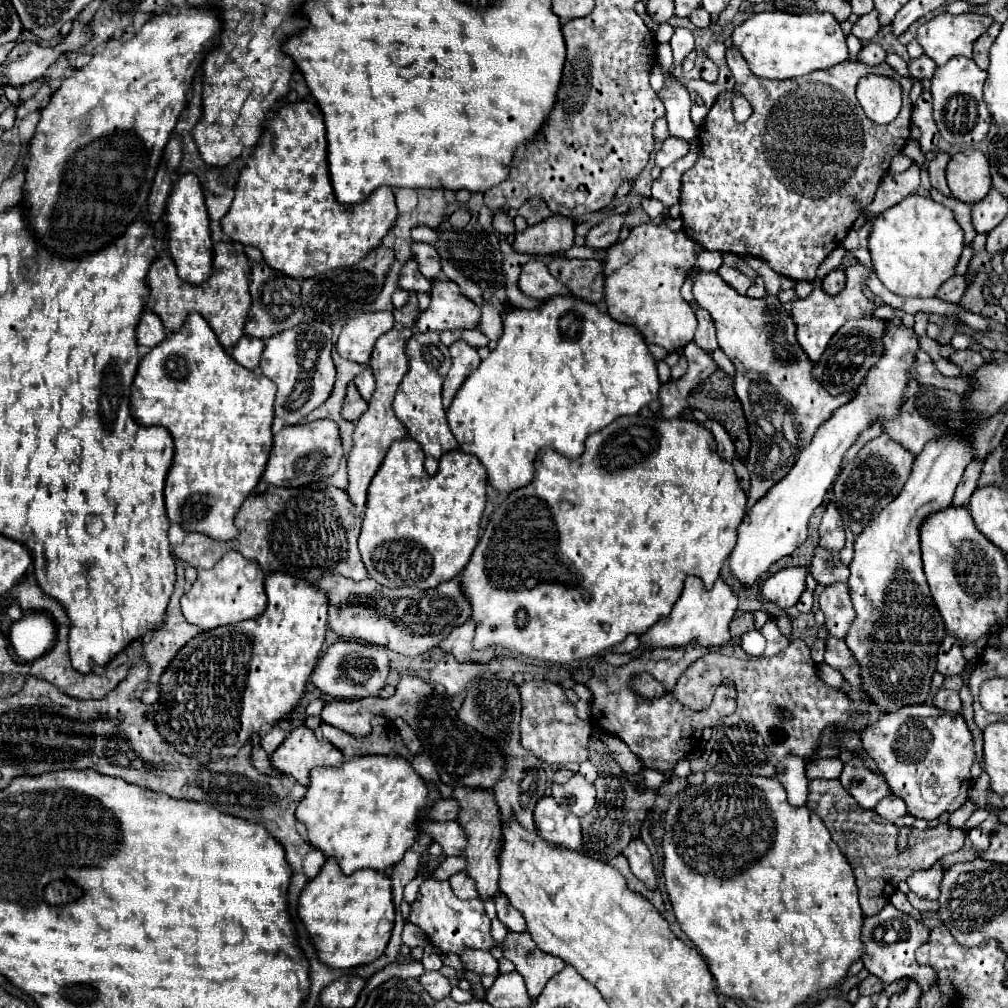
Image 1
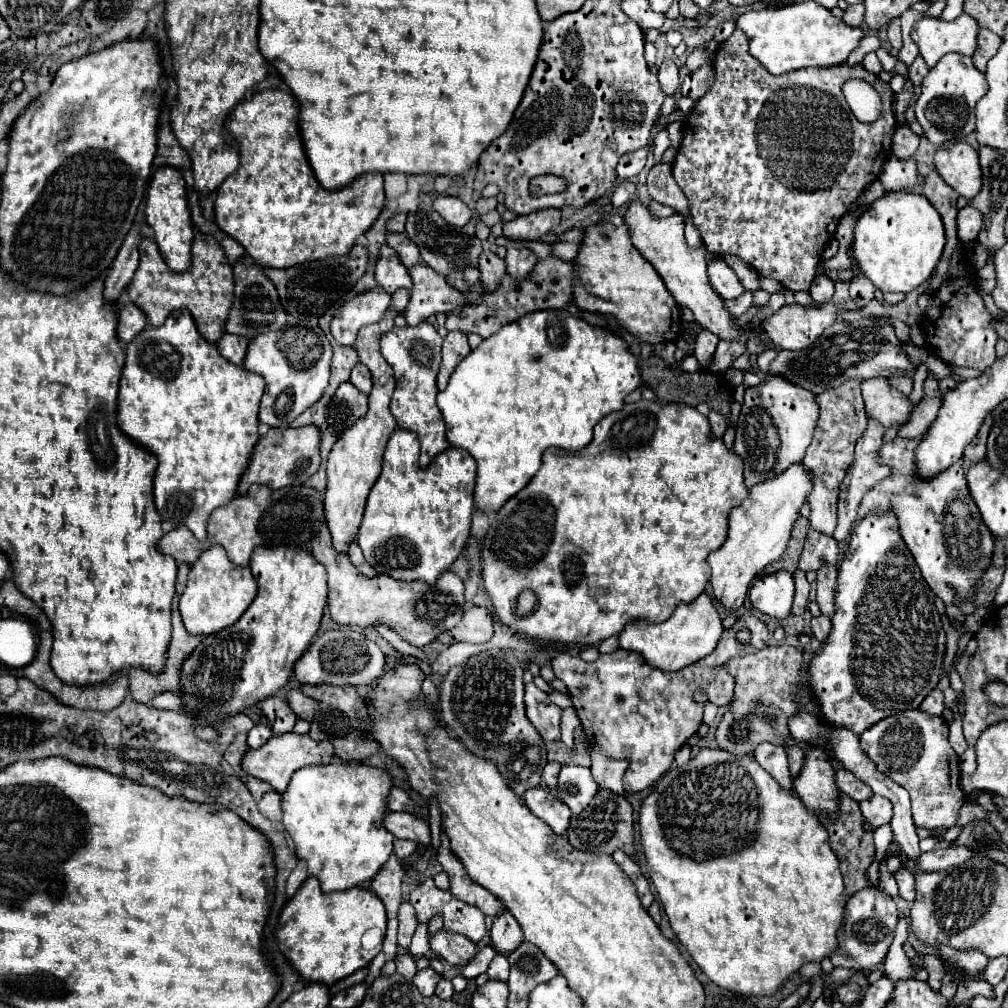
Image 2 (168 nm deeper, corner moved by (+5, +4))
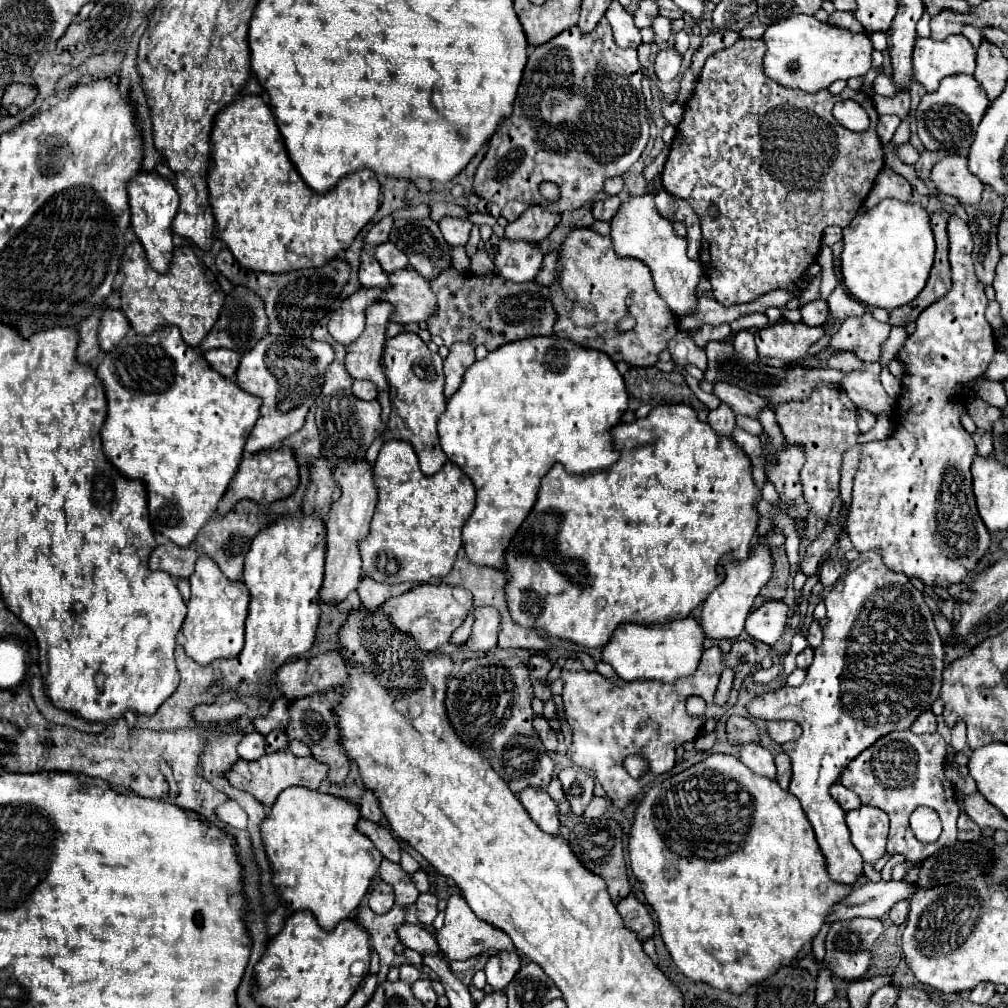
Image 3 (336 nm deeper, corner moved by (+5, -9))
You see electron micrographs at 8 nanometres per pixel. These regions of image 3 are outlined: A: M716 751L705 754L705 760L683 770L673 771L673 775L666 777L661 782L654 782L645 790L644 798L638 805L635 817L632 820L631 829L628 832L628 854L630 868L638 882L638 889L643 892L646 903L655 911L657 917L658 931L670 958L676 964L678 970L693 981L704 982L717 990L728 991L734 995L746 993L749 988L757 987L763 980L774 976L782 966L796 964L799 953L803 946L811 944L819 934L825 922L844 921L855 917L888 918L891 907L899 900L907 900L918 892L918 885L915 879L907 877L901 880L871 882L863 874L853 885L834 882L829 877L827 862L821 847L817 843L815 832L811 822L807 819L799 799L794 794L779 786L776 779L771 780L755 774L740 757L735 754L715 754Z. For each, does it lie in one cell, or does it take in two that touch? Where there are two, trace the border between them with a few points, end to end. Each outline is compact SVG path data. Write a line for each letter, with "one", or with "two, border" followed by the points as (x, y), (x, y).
A: two, border (870, 881), (860, 887), (855, 887), (828, 914), (825, 919), (827, 921)

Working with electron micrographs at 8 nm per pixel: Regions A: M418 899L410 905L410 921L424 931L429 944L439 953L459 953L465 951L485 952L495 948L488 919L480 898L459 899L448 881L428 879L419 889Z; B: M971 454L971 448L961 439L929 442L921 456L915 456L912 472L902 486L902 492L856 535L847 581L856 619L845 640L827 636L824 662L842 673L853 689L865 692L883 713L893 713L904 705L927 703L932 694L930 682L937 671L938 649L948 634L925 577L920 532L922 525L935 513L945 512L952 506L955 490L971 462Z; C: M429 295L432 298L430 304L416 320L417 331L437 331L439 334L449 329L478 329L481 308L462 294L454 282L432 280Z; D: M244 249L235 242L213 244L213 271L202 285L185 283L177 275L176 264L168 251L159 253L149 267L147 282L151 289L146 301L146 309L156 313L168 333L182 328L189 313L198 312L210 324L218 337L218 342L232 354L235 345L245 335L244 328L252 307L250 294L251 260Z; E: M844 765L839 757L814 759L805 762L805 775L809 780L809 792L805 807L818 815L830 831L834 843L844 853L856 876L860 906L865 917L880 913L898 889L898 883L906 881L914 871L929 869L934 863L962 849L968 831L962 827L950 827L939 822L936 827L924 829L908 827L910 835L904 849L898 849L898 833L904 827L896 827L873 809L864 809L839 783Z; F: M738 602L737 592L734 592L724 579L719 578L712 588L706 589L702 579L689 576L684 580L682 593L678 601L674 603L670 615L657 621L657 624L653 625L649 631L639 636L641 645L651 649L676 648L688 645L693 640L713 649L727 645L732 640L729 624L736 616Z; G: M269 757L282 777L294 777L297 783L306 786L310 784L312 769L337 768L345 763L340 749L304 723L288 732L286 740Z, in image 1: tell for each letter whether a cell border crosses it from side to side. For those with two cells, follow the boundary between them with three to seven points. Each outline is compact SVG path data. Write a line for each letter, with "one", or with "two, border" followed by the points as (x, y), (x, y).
A: one
B: two, border (845, 640), (845, 644), (859, 666), (862, 688), (865, 691)
C: one
D: one
E: two, border (838, 779), (813, 778), (809, 780)
F: one
G: one

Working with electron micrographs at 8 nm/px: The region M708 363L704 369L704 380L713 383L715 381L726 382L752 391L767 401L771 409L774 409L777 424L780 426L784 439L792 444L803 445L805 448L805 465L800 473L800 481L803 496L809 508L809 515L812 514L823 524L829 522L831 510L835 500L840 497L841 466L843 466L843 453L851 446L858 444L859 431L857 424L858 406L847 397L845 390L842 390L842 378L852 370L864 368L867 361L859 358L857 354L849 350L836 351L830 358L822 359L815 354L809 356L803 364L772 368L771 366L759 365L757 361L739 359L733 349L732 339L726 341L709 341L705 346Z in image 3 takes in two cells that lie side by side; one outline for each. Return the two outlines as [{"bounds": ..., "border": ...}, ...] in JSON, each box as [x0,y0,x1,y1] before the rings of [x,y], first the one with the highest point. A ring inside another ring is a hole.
[{"bounds":[704,339,867,409],"border":[[[732,339],[726,341],[709,341],[705,346],[708,363],[704,369],[704,380],[713,383],[715,381],[726,382],[752,391],[767,401],[771,409],[789,402],[800,402],[810,397],[818,387],[822,385],[840,385],[842,378],[852,370],[864,368],[867,361],[859,358],[857,354],[849,350],[836,351],[830,358],[822,359],[815,354],[809,356],[803,364],[772,368],[759,365],[757,361],[739,359],[733,349]]]},{"bounds":[774,385,858,524],"border":[[[822,385],[810,397],[800,402],[789,402],[774,408],[777,424],[784,439],[805,448],[805,465],[800,473],[803,496],[812,514],[823,524],[829,522],[835,500],[840,497],[843,453],[858,444],[858,406],[847,397],[841,385]]]}]

